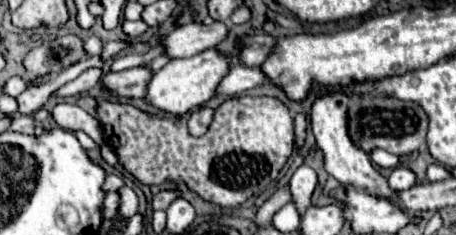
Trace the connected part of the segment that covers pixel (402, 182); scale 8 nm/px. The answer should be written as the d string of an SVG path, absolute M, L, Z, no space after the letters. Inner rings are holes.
M400 165L392 171L392 175L388 177L388 183L392 185L392 189L404 191L404 189L410 189L412 185L416 185L416 175L408 167Z

